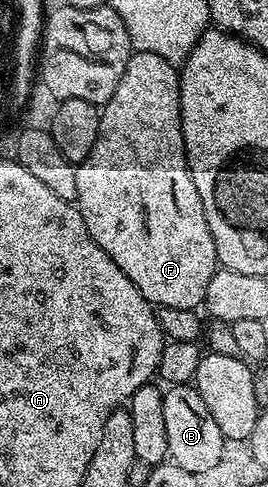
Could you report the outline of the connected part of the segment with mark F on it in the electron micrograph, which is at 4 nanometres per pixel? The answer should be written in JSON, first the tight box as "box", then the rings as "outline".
{"box":[75,50,217,311],"outline":[[[137,50],[132,53],[129,64],[125,64],[121,84],[117,84],[113,96],[109,96],[107,103],[101,107],[97,140],[87,159],[76,165],[75,175],[77,176],[75,202],[85,220],[85,228],[89,228],[89,236],[107,253],[109,260],[113,260],[113,264],[117,264],[117,268],[121,268],[121,272],[125,272],[125,276],[129,276],[129,280],[133,280],[133,284],[141,292],[141,296],[145,296],[145,300],[155,308],[164,306],[165,308],[185,308],[198,311],[205,303],[205,292],[209,292],[209,280],[213,280],[215,275],[217,259],[213,236],[209,232],[209,224],[205,220],[205,208],[201,204],[201,196],[197,196],[197,184],[193,184],[193,176],[187,167],[187,153],[183,147],[183,133],[181,132],[179,70],[176,63],[165,60],[165,56],[157,56],[157,52]]]}

